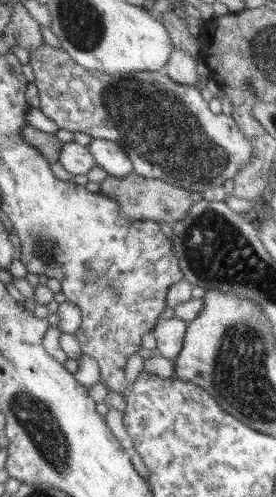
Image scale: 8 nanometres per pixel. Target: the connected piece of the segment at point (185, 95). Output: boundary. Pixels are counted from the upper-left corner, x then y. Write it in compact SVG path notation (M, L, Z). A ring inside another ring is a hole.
M41 43L29 53L29 68L37 90L38 109L55 123L58 129L81 132L90 138L114 142L127 154L133 164L133 173L146 179L177 185L183 189L200 192L221 186L233 178L251 158L251 145L237 129L232 117L209 111L199 95L198 86L182 86L170 80L163 72L137 72L136 74L107 75L84 70L69 58L63 49Z

